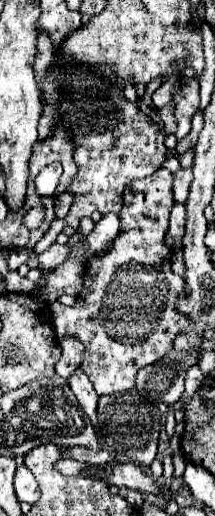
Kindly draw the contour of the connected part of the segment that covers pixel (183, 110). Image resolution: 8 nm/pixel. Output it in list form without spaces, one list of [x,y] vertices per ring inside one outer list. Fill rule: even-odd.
[[[185,80],[183,86],[177,90],[173,96],[175,104],[175,120],[177,120],[177,140],[185,138],[191,130],[191,118],[195,110],[199,108],[199,82],[195,80]]]

